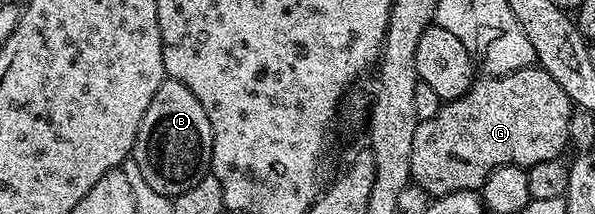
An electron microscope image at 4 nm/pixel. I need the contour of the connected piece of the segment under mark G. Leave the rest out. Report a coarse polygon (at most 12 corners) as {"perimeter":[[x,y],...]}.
{"perimeter":[[544,68],[476,79],[413,134],[438,198],[558,160],[569,94]]}

